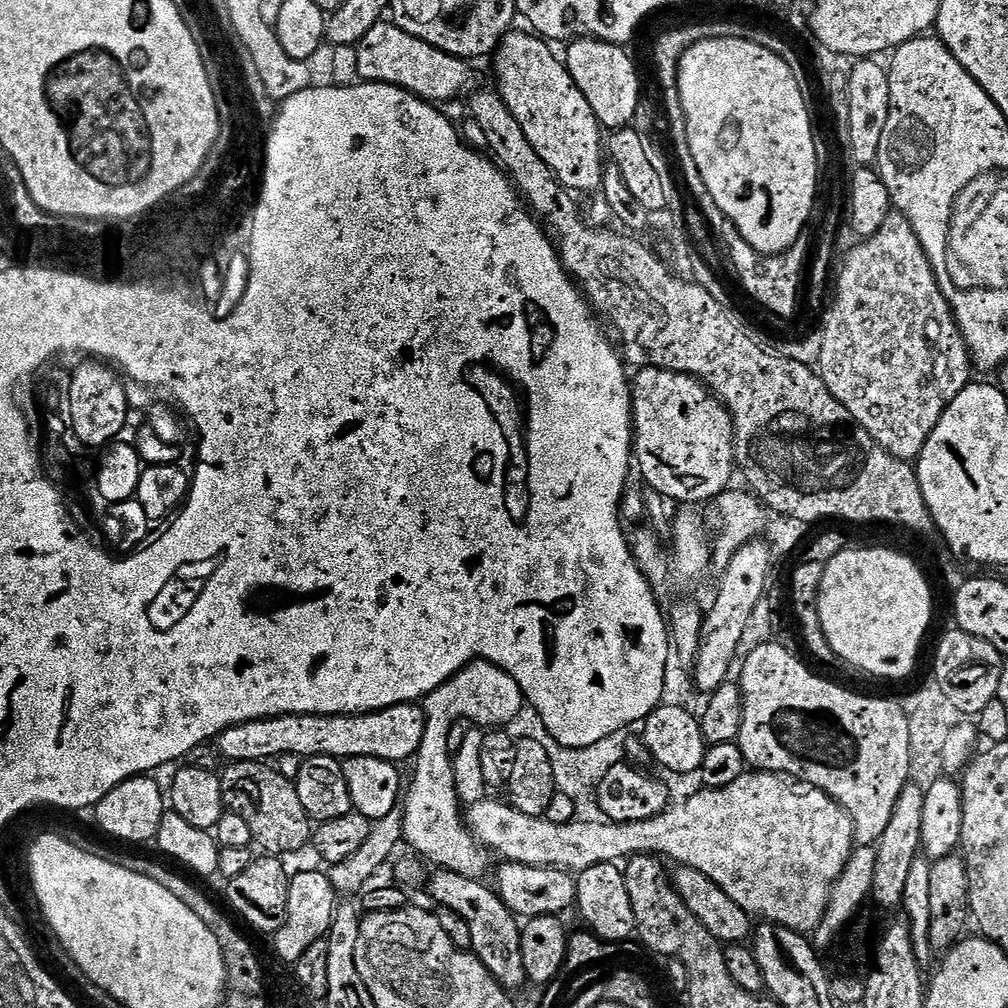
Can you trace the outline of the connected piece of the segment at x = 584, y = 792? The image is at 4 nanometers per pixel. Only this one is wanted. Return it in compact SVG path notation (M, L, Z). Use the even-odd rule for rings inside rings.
M627 729L615 731L609 737L602 738L602 741L584 748L562 747L555 742L546 744L547 754L554 772L556 790L574 800L576 820L585 823L605 822L597 802L597 790L600 788L602 778L606 776L607 771L625 761L630 750L628 735L630 734Z

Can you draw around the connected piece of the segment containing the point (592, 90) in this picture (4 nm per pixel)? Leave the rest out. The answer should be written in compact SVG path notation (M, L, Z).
M577 38L567 45L566 63L575 84L590 103L603 129L616 131L631 125L640 106L640 76L636 64L618 44L595 38Z

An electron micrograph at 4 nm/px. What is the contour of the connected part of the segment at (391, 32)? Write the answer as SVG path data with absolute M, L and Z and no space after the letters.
M394 22L376 24L360 40L357 54L361 81L393 84L437 106L444 106L447 100L452 100L455 96L463 97L473 87L472 68L468 65L471 63L467 59L446 54L430 46L430 42L414 38L414 34L406 34L406 30L402 30Z

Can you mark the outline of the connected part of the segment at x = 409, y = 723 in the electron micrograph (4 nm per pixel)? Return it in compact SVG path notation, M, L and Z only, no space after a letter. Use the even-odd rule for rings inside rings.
M419 703L395 704L377 712L363 712L357 716L315 716L314 714L290 714L272 716L268 720L251 720L238 726L230 726L214 741L225 761L265 762L275 761L286 754L301 758L329 756L338 761L350 758L382 758L393 762L411 761L422 746L424 733L424 709Z

